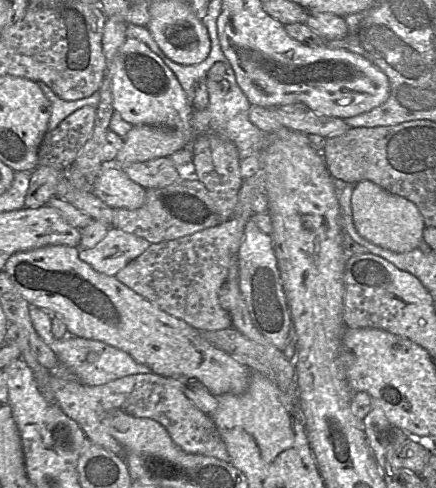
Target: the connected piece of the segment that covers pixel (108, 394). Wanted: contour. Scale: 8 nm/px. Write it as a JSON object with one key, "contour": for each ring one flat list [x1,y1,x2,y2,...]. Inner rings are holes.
{"contour":[[50,370,50,388,54,402,75,420,87,438,116,455,123,456,122,446,107,430,107,417,120,410,139,418,149,418,160,423,173,442,183,451,230,462,226,445,211,416,198,409,184,394,181,383,174,378,154,373,125,376,100,386,83,385,75,378]]}

